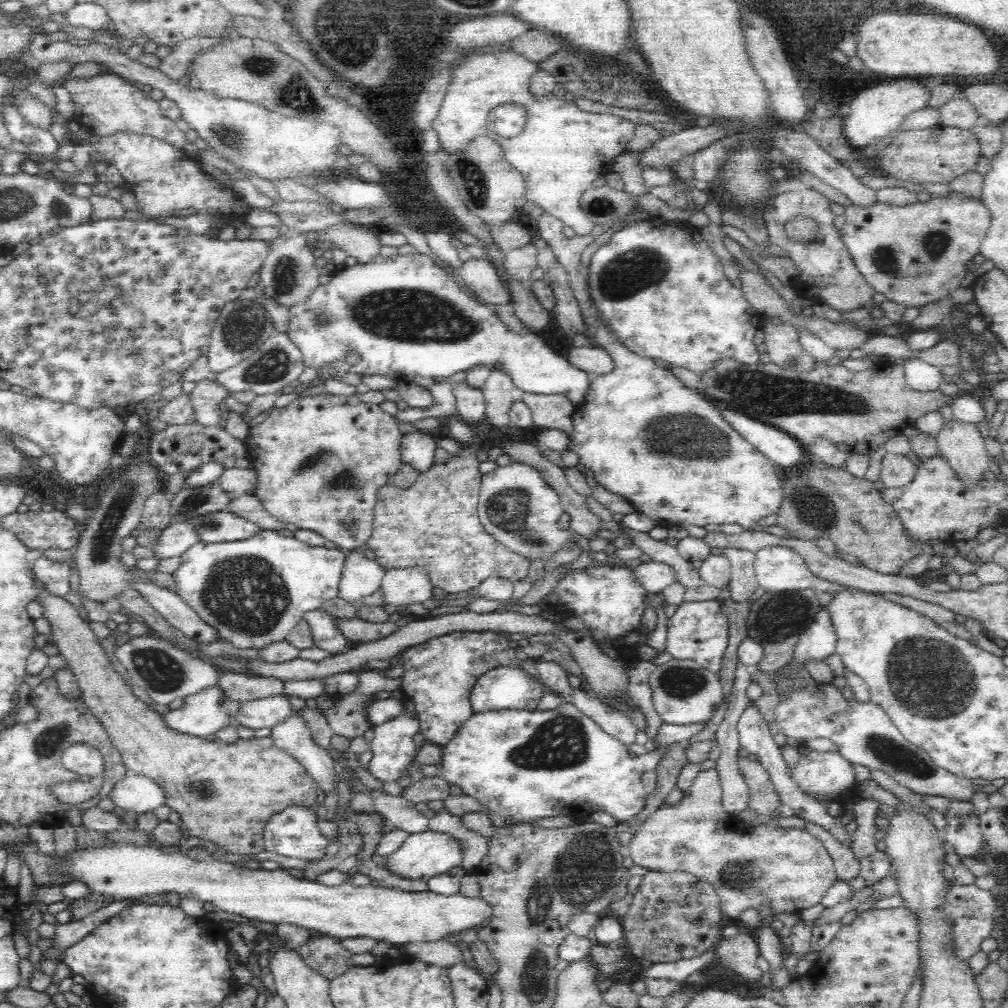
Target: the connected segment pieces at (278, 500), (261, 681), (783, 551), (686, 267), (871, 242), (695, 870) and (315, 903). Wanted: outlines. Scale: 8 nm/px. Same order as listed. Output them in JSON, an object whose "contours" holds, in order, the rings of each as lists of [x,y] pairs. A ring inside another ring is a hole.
{"contours":[[[[322,393],[313,396],[302,396],[290,402],[284,408],[273,407],[268,414],[268,418],[264,422],[260,422],[255,427],[249,429],[249,435],[245,439],[247,446],[247,457],[252,463],[252,468],[258,471],[258,484],[253,492],[265,506],[265,509],[281,523],[292,522],[299,529],[317,531],[325,540],[330,540],[336,544],[336,548],[344,550],[352,550],[356,546],[366,544],[372,532],[372,510],[376,504],[376,491],[382,486],[388,485],[394,474],[400,469],[402,459],[400,458],[400,432],[396,427],[397,420],[395,416],[390,416],[386,412],[382,412],[379,405],[364,404],[357,395],[354,396],[332,396],[331,394]]],[[[217,666],[216,671],[218,671],[218,685],[224,691],[224,694],[242,703],[266,696],[283,695],[283,688],[286,684],[285,680],[280,680],[273,676],[270,676],[270,678],[252,677],[244,673],[236,673]]],[[[785,545],[760,548],[753,567],[757,583],[768,593],[810,589],[833,595],[852,589],[812,574],[804,559]]],[[[649,217],[643,221],[635,221],[615,232],[611,238],[602,244],[593,254],[589,265],[589,296],[598,307],[601,317],[610,328],[610,331],[618,337],[618,341],[626,349],[632,350],[639,356],[653,359],[664,360],[674,367],[681,367],[696,375],[704,373],[710,369],[718,360],[722,358],[734,358],[737,362],[746,364],[755,364],[759,362],[759,352],[754,344],[756,332],[762,329],[764,317],[761,313],[756,312],[751,304],[747,301],[744,291],[739,287],[734,287],[731,280],[726,278],[722,263],[716,253],[708,246],[708,243],[702,238],[698,228],[692,225],[679,224],[675,221],[666,221],[660,217]]],[[[951,189],[942,194],[931,194],[926,202],[917,201],[906,206],[878,202],[870,206],[852,205],[845,209],[845,214],[842,240],[860,274],[888,301],[910,308],[938,302],[960,288],[960,281],[968,271],[966,262],[979,260],[979,246],[993,217],[981,196],[966,196],[963,192]]],[[[713,767],[699,769],[688,795],[674,807],[661,806],[637,828],[629,843],[634,865],[651,871],[694,874],[695,878],[710,884],[720,901],[725,916],[739,917],[748,906],[758,908],[771,904],[776,913],[796,913],[822,903],[826,892],[837,882],[833,860],[822,842],[806,830],[798,828],[747,827],[737,815],[726,814],[721,805],[721,782]]],[[[123,844],[118,848],[100,846],[94,850],[78,850],[79,845],[70,856],[61,858],[66,861],[66,869],[76,881],[84,882],[94,893],[109,895],[115,901],[120,898],[137,898],[154,894],[178,893],[178,895],[192,894],[200,901],[210,902],[218,911],[240,914],[244,918],[252,918],[262,922],[287,922],[304,929],[312,928],[332,936],[336,939],[344,938],[372,938],[377,941],[388,942],[394,946],[402,946],[413,942],[436,942],[442,939],[453,939],[460,932],[476,928],[488,920],[493,908],[483,899],[468,898],[462,894],[442,895],[431,891],[402,892],[402,890],[383,888],[382,886],[352,886],[349,883],[340,886],[324,886],[316,882],[306,882],[304,879],[294,878],[286,870],[241,870],[232,864],[217,861],[195,862],[188,856],[187,851],[176,854],[168,853],[159,845],[131,846]]]]}

